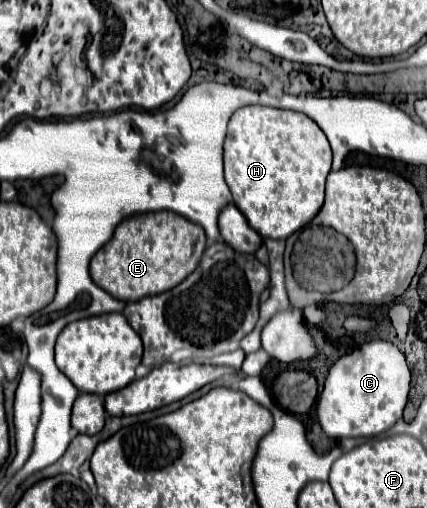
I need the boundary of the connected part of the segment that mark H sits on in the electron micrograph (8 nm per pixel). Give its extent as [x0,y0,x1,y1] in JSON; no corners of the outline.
[225,105,331,239]

